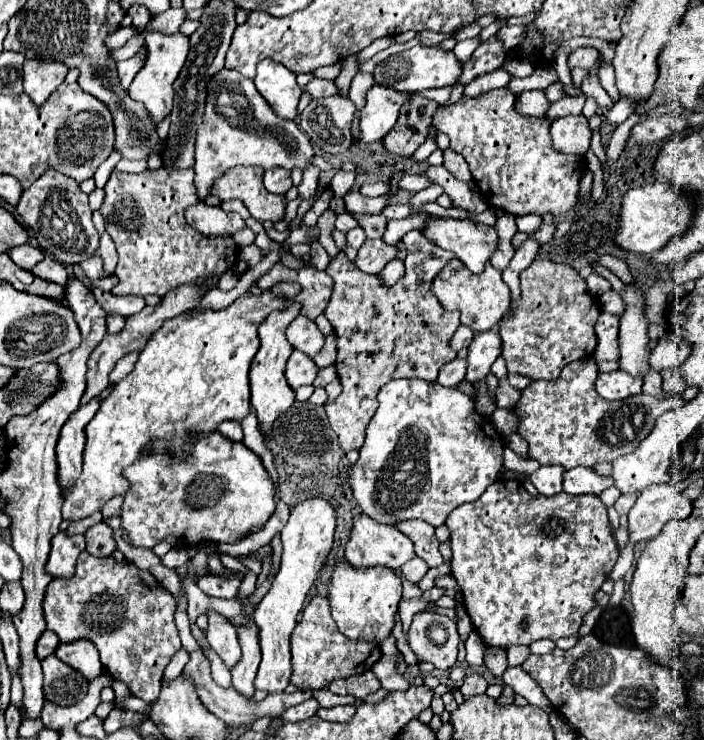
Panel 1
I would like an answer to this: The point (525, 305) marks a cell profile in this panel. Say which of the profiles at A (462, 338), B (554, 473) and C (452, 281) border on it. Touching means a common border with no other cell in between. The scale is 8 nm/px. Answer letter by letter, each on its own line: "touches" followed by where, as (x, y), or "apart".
A: apart
B: apart
C: touches (505, 314)

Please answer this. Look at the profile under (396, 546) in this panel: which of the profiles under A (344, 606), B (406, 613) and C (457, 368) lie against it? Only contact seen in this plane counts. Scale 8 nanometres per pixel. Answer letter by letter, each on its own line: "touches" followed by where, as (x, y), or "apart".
A: touches (370, 566)
B: apart
C: apart

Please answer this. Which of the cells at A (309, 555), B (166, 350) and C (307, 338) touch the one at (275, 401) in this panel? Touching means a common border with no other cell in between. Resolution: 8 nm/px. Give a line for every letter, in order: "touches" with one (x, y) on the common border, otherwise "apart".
A: apart
B: touches (257, 351)
C: touches (285, 333)

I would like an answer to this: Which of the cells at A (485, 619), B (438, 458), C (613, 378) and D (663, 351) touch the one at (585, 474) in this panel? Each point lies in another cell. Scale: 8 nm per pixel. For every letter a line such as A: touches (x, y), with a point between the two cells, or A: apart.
A: touches (580, 494)
B: apart
C: apart
D: apart

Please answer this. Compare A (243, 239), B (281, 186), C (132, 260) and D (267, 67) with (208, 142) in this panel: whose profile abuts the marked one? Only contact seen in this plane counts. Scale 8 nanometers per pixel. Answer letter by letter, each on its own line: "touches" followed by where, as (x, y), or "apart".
A: apart
B: touches (278, 167)
C: touches (194, 184)
D: touches (269, 103)

